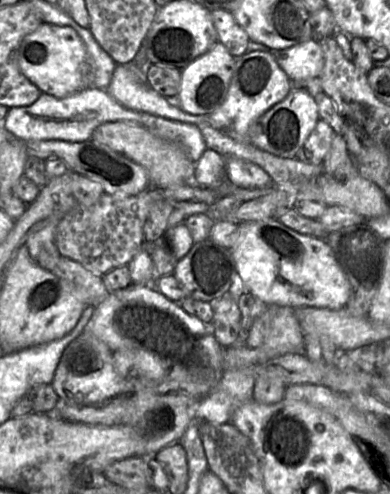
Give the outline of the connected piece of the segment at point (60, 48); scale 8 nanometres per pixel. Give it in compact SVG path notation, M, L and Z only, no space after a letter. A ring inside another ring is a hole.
M42 23L28 34L19 47L21 72L42 92L58 98L89 87L91 67L85 44L78 33L68 26Z

